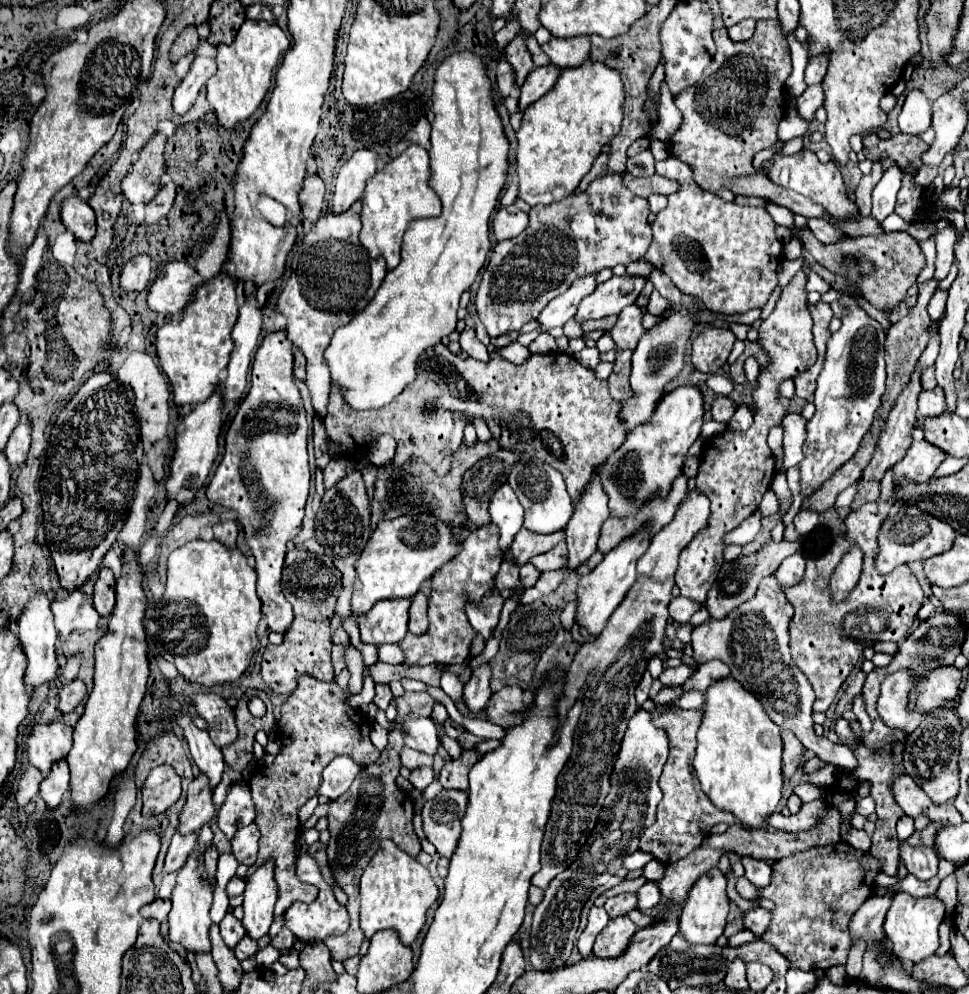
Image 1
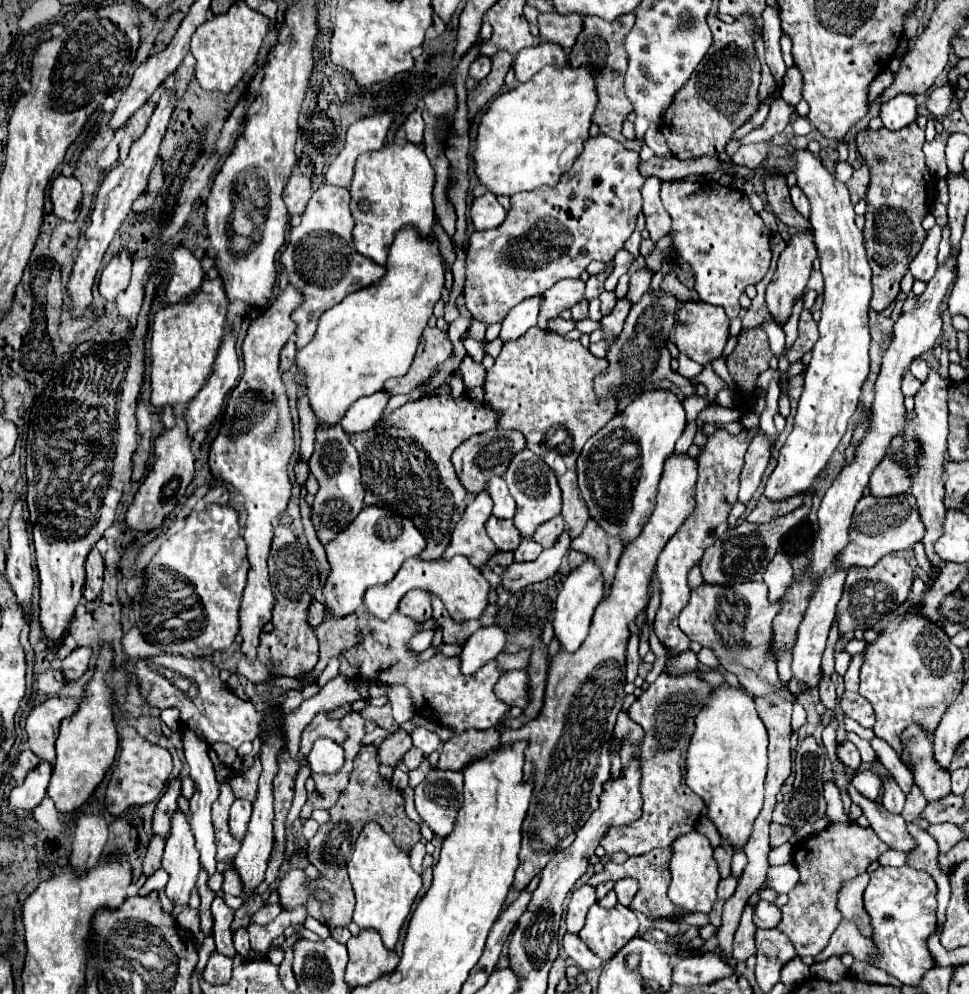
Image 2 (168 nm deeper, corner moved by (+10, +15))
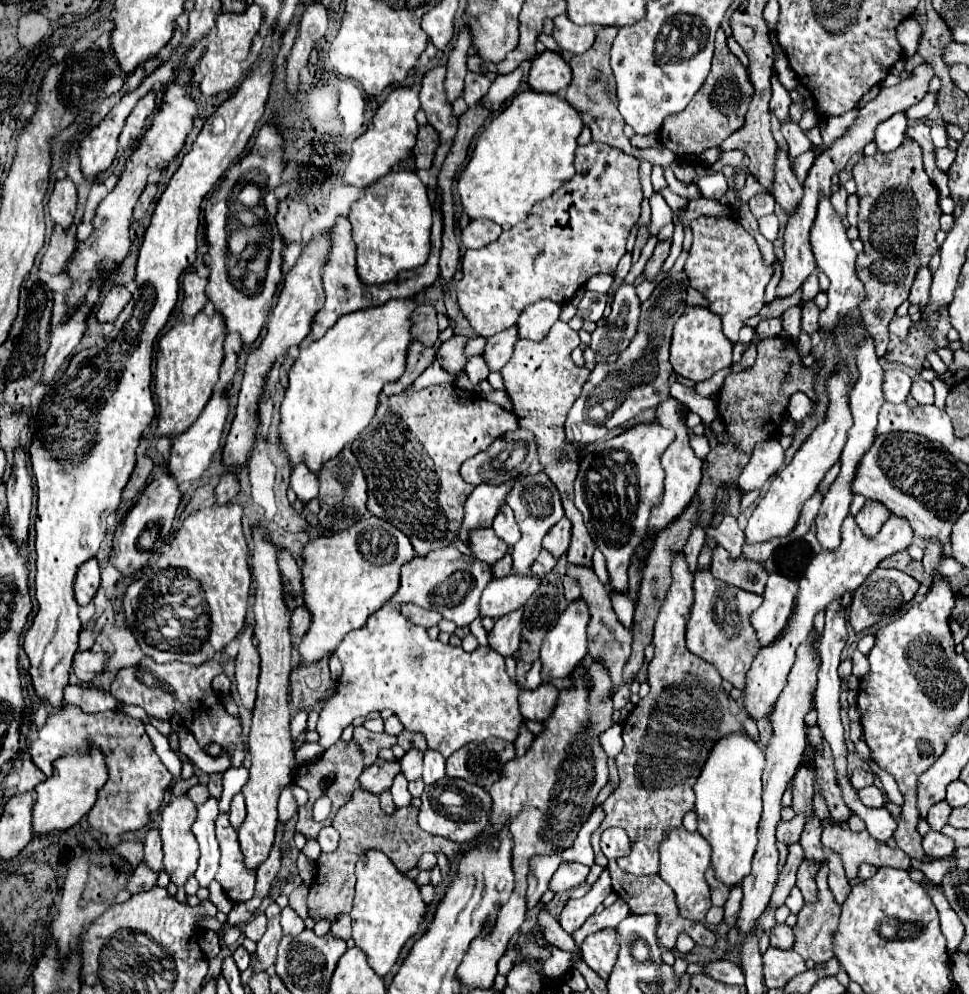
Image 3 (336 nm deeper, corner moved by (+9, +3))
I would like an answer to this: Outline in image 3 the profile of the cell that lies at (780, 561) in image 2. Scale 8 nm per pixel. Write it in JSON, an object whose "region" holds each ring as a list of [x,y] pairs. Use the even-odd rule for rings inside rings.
{"region":[[[771,573],[763,593],[763,605],[751,615],[751,625],[757,631],[761,645],[773,643],[773,639],[785,629],[791,615],[797,593],[797,581]]]}

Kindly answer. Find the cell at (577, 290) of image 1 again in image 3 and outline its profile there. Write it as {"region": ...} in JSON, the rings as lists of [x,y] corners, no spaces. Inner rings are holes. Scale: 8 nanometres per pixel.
{"region":[[[515,325],[511,329],[505,329],[503,333],[497,333],[495,337],[487,339],[483,355],[485,355],[491,371],[499,371],[511,359],[517,339],[519,339],[519,329],[515,329]]]}

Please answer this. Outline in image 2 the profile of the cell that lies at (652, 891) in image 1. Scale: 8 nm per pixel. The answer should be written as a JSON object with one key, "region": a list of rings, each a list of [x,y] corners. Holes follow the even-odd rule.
{"region":[[[630,879],[616,881],[616,885],[614,885],[614,891],[616,891],[618,903],[620,903],[620,905],[630,905],[630,901],[634,899],[634,893],[636,893],[636,889],[638,889],[638,883],[636,883],[636,881],[630,881]]]}

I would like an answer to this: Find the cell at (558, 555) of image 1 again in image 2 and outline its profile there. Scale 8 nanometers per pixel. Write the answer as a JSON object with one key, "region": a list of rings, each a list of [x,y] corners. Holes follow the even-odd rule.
{"region":[[[558,515],[558,517],[546,521],[542,527],[538,527],[532,539],[538,541],[544,549],[548,549],[558,541],[558,537],[564,533],[564,529],[566,529],[564,527],[564,519],[562,519],[562,515]]]}

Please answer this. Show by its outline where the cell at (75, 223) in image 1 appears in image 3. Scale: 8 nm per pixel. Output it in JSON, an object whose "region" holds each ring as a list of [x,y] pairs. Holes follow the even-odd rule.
{"region":[[[63,179],[55,183],[55,189],[49,197],[49,215],[53,223],[69,229],[77,209],[77,189],[71,179]]]}

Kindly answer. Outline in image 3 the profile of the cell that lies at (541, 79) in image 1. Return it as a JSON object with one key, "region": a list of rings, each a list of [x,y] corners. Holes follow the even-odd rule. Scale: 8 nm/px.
{"region":[[[545,51],[531,61],[527,85],[541,93],[559,93],[571,83],[571,67],[561,53]]]}

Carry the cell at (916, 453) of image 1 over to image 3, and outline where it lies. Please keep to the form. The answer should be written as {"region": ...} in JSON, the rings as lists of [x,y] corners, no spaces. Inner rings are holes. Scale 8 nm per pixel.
{"region":[[[867,499],[863,509],[855,515],[855,521],[867,537],[873,537],[881,529],[881,525],[889,519],[889,515],[891,515],[891,511],[885,505],[879,505],[879,501]]]}

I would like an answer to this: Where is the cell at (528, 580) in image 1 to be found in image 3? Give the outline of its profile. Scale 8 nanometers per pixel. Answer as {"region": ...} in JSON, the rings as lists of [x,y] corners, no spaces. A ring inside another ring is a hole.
{"region":[[[541,551],[539,557],[537,557],[537,561],[531,565],[531,573],[533,575],[547,575],[555,567],[555,563],[557,561],[547,551]]]}

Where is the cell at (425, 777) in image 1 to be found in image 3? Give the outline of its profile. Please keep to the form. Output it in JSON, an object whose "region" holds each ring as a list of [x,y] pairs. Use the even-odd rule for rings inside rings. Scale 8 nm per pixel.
{"region":[[[411,749],[405,753],[405,757],[401,759],[401,771],[407,777],[407,781],[421,779],[421,775],[423,775],[421,765],[423,765],[423,751]]]}

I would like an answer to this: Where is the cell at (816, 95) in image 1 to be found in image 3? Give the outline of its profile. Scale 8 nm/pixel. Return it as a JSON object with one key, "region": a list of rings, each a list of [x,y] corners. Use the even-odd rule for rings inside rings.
{"region":[[[727,151],[721,155],[721,159],[709,167],[709,173],[715,173],[719,169],[723,169],[725,165],[731,165],[735,169],[739,169],[743,165],[743,159],[745,159],[745,153],[739,153],[739,151]]]}

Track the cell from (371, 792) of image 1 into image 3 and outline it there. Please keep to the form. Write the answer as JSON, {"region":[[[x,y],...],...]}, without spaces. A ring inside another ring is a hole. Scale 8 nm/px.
{"region":[[[355,789],[349,803],[343,805],[339,809],[339,813],[333,819],[333,827],[339,831],[341,841],[339,847],[331,853],[321,853],[319,859],[315,861],[317,865],[317,875],[315,881],[309,889],[307,895],[307,905],[309,905],[309,917],[317,923],[321,919],[335,923],[337,915],[341,913],[351,913],[351,903],[353,903],[353,887],[355,887],[355,861],[359,859],[359,855],[363,855],[369,849],[381,849],[391,861],[393,865],[397,865],[397,869],[401,873],[411,871],[417,867],[417,861],[421,859],[421,855],[425,851],[443,851],[449,859],[453,859],[461,845],[445,839],[445,837],[437,837],[431,835],[427,831],[423,831],[417,823],[417,809],[407,805],[407,807],[397,807],[395,813],[387,815],[381,811],[379,807],[379,797],[375,797],[373,793],[367,793],[365,789]]]}

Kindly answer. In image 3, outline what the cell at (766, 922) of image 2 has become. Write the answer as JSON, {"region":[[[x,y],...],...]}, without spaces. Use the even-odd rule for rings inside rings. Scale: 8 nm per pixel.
{"region":[[[777,923],[771,929],[769,937],[771,937],[771,945],[777,949],[791,949],[791,945],[793,945],[793,931],[785,923]]]}

